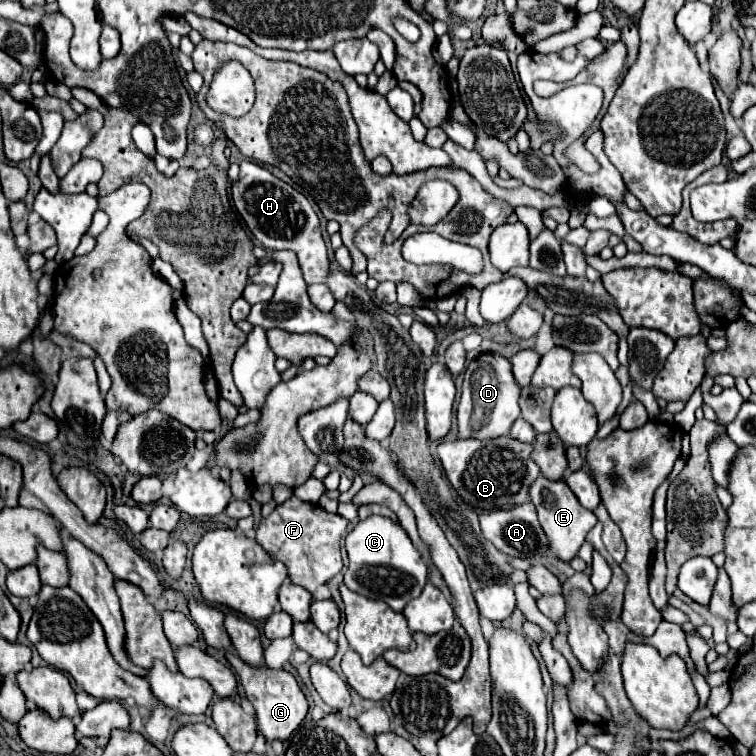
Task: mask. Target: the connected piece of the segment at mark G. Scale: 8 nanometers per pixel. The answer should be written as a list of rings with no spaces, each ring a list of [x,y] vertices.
[[[227,653],[225,657],[231,663],[231,667],[235,669],[235,673],[239,675],[241,685],[245,687],[245,695],[247,695],[247,699],[253,703],[253,707],[257,711],[259,731],[269,741],[271,739],[281,739],[281,741],[289,739],[289,735],[303,723],[303,719],[307,715],[307,699],[305,699],[297,679],[285,669],[271,669],[267,665],[261,665],[261,667],[247,665],[235,653]]]

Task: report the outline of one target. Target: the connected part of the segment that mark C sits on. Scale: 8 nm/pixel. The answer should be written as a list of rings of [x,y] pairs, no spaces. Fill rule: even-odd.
[[[369,515],[345,537],[345,549],[349,555],[345,585],[349,585],[349,589],[369,599],[381,599],[395,611],[403,611],[411,599],[421,595],[427,579],[427,565],[399,523],[381,515]]]

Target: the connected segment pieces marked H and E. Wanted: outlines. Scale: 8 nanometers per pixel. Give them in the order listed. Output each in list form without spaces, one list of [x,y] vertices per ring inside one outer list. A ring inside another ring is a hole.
[[[243,161],[241,173],[235,181],[231,181],[231,199],[245,221],[245,225],[251,229],[253,237],[271,251],[279,249],[291,249],[299,257],[299,265],[303,269],[303,277],[307,283],[327,283],[325,277],[329,277],[329,257],[327,247],[321,237],[319,229],[319,217],[313,211],[311,203],[295,191],[285,181],[277,179],[273,173],[269,173],[265,167]]]
[[[537,477],[537,481],[533,481],[531,489],[529,489],[529,495],[531,495],[531,501],[533,505],[537,507],[537,513],[539,513],[539,521],[541,521],[541,527],[545,529],[547,537],[549,537],[549,545],[551,545],[551,551],[555,551],[557,557],[561,557],[563,561],[571,561],[579,547],[583,545],[585,541],[585,535],[587,531],[597,523],[597,517],[593,515],[593,511],[585,509],[575,493],[565,485],[565,481],[549,481],[547,477]]]

